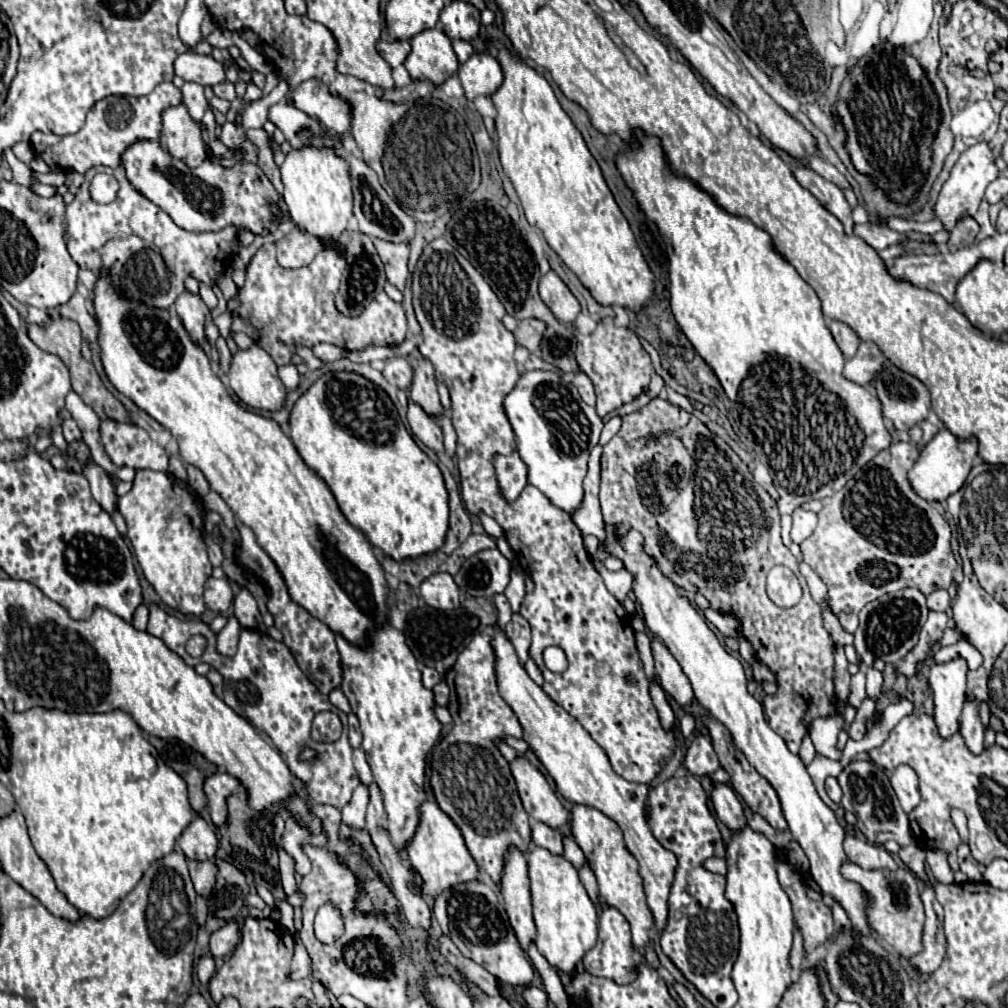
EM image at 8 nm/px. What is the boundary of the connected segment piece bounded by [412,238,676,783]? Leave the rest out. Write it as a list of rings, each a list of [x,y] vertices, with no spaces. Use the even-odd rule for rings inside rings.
[[[436,238],[436,240],[432,240],[430,244],[426,244],[424,250],[422,250],[422,254],[420,254],[420,258],[418,258],[418,264],[416,264],[414,272],[412,272],[412,304],[414,304],[416,320],[418,320],[420,328],[422,328],[422,338],[424,338],[422,344],[418,346],[418,350],[420,350],[420,354],[422,354],[426,360],[432,362],[434,372],[436,372],[436,378],[438,378],[440,382],[444,382],[444,384],[448,386],[448,390],[450,390],[450,400],[452,400],[450,420],[452,420],[452,426],[454,426],[454,430],[456,430],[456,434],[458,434],[458,450],[456,450],[456,456],[458,456],[458,470],[460,470],[462,500],[464,500],[464,504],[466,504],[466,510],[468,510],[470,514],[478,514],[478,512],[482,510],[484,514],[492,516],[492,518],[504,528],[506,540],[510,542],[510,546],[512,546],[512,550],[514,550],[514,554],[516,554],[520,566],[532,576],[532,580],[534,580],[534,584],[536,584],[534,592],[532,592],[532,594],[526,594],[526,598],[524,598],[524,602],[522,602],[522,608],[520,608],[520,614],[522,614],[522,616],[530,622],[530,626],[532,626],[530,656],[534,658],[534,662],[538,664],[538,668],[540,668],[542,674],[544,674],[544,686],[542,686],[542,688],[544,688],[544,692],[546,692],[558,706],[562,706],[568,714],[572,714],[572,716],[584,726],[586,732],[590,732],[590,736],[592,736],[592,738],[602,746],[602,750],[608,754],[612,768],[614,768],[622,778],[626,778],[626,780],[635,783],[649,783],[650,780],[654,779],[660,773],[662,766],[666,764],[666,760],[672,758],[676,744],[674,744],[674,732],[672,732],[672,730],[666,732],[666,730],[662,728],[660,718],[658,718],[658,712],[656,712],[656,708],[654,708],[654,704],[652,704],[652,698],[650,698],[650,694],[648,694],[648,678],[646,678],[646,674],[644,674],[642,660],[640,660],[638,650],[636,650],[636,644],[634,644],[634,630],[632,630],[632,626],[630,626],[630,614],[628,614],[628,612],[622,608],[622,604],[606,590],[606,586],[604,586],[600,574],[598,574],[596,568],[592,566],[592,560],[590,560],[590,556],[588,556],[588,552],[586,552],[586,548],[584,548],[584,544],[582,544],[582,534],[580,534],[578,526],[572,522],[570,514],[566,514],[564,510],[560,510],[558,506],[554,506],[554,504],[552,504],[538,488],[534,488],[534,486],[526,486],[526,488],[522,490],[522,494],[518,496],[518,500],[514,500],[512,504],[508,504],[508,502],[502,498],[502,494],[500,494],[500,490],[498,490],[498,484],[496,484],[496,474],[494,474],[494,466],[492,466],[492,454],[496,454],[496,452],[498,452],[498,454],[512,454],[512,452],[516,450],[512,426],[510,426],[510,422],[508,422],[508,418],[506,418],[506,414],[504,414],[504,410],[502,410],[502,398],[516,386],[516,382],[518,382],[518,378],[520,378],[520,374],[518,374],[518,370],[516,370],[516,364],[514,364],[514,346],[516,346],[516,342],[514,342],[512,332],[508,332],[508,330],[504,328],[504,324],[502,324],[502,316],[506,314],[506,310],[504,310],[502,302],[498,300],[498,296],[494,294],[494,290],[492,290],[492,288],[488,286],[488,282],[484,280],[484,276],[482,276],[464,256],[460,256],[458,250],[452,248],[444,238]],[[548,646],[560,646],[560,648],[564,650],[564,654],[566,654],[566,658],[568,658],[568,668],[566,668],[562,674],[550,672],[550,670],[544,666],[544,662],[542,662],[542,652],[544,652],[544,648],[548,648]],[[628,676],[632,676],[634,682],[628,682]]]

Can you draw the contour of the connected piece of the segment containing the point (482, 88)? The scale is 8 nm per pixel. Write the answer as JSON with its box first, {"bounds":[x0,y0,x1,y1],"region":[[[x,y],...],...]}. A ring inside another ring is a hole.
{"bounds":[458,52,502,100],"region":[[[474,52],[460,68],[458,78],[462,82],[464,94],[468,100],[474,100],[478,94],[490,96],[502,84],[502,68],[494,56],[488,52]]]}

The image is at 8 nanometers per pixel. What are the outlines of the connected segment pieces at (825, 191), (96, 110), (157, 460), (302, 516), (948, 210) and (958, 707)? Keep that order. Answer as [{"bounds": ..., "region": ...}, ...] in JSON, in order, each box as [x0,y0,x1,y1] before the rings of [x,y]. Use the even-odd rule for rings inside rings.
[{"bounds":[794,168,854,234],"region":[[[796,168],[794,170],[794,176],[796,176],[796,180],[806,188],[806,190],[810,190],[822,204],[824,204],[824,208],[828,208],[828,212],[832,212],[842,224],[844,224],[844,230],[848,232],[848,234],[852,234],[852,226],[854,226],[854,220],[852,220],[852,208],[850,208],[850,204],[846,202],[846,198],[844,198],[844,194],[842,194],[842,190],[836,186],[836,184],[832,184],[832,182],[828,182],[828,180],[824,180],[822,176],[818,176],[812,168]]]},{"bounds":[30,82,180,172],"region":[[[162,82],[158,84],[150,94],[134,98],[134,96],[106,96],[98,100],[88,116],[84,126],[76,134],[66,134],[66,136],[56,136],[56,134],[42,134],[34,132],[30,142],[32,148],[40,154],[44,162],[48,162],[52,168],[60,170],[70,170],[74,168],[76,172],[86,172],[94,164],[104,164],[104,166],[120,166],[120,156],[130,142],[136,142],[140,138],[150,138],[158,140],[160,130],[162,130],[162,110],[166,106],[172,106],[174,102],[180,102],[180,90],[172,82]]]},{"bounds":[100,418,168,470],"region":[[[110,418],[102,420],[100,442],[112,464],[118,468],[130,466],[134,470],[168,470],[168,454],[164,446],[160,446],[144,428],[132,422],[116,422]]]},{"bounds":[94,268,388,644],"region":[[[100,268],[96,274],[94,316],[98,320],[100,360],[114,388],[170,430],[178,442],[182,460],[200,468],[210,488],[218,492],[234,516],[256,534],[258,544],[282,572],[292,600],[348,642],[364,644],[368,630],[382,626],[388,618],[388,584],[384,570],[366,536],[344,518],[326,482],[304,464],[278,422],[238,406],[222,380],[212,372],[210,358],[190,340],[180,316],[120,294],[112,284],[110,268]]]},{"bounds":[934,142,998,232],"region":[[[980,142],[976,146],[970,146],[966,152],[962,152],[960,160],[956,162],[956,166],[950,172],[950,178],[944,182],[938,200],[934,204],[934,216],[944,224],[944,230],[950,232],[956,222],[960,222],[962,218],[974,216],[982,198],[984,198],[984,190],[986,186],[998,176],[998,168],[992,162],[992,150],[986,142]]]},{"bounds":[930,658,966,738],"region":[[[954,658],[944,664],[932,664],[930,686],[934,692],[934,720],[944,738],[950,738],[960,724],[958,714],[962,712],[962,702],[966,700],[966,660]]]}]

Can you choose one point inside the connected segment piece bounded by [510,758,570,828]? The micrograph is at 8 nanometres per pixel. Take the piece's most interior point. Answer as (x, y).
(539, 801)

